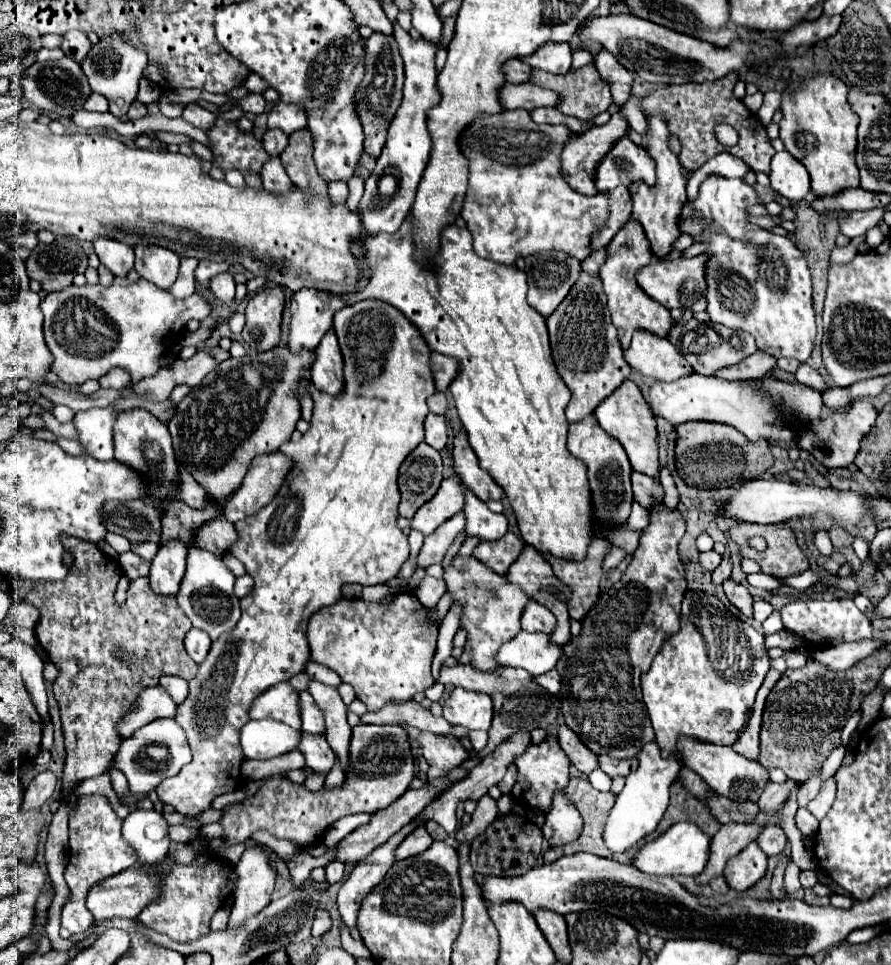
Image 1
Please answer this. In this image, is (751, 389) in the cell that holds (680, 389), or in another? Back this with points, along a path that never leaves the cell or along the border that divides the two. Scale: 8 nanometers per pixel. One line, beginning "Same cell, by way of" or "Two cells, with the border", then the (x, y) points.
Same cell, by way of (717, 395)

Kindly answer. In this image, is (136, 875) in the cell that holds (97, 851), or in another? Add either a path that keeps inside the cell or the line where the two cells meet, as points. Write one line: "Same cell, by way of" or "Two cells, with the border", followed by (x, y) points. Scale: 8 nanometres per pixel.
Two cells, with the border (87, 909), (87, 894), (97, 882), (119, 874), (119, 872), (127, 870), (127, 868), (134, 866), (136, 863)

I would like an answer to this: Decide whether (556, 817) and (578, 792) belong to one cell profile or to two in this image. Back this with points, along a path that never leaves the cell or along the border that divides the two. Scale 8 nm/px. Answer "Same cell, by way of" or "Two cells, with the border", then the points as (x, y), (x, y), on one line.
Two cells, with the border (551, 847), (574, 842), (579, 838), (583, 829), (580, 812), (576, 809), (573, 802), (569, 800), (565, 789)

